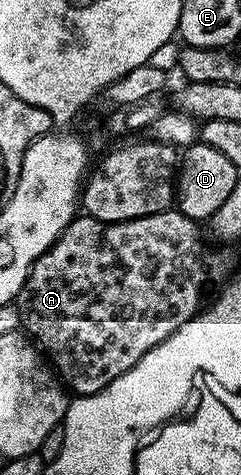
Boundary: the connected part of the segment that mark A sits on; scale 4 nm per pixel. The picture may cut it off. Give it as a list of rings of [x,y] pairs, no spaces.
[[[178,210],[158,212],[136,220],[122,220],[120,224],[105,224],[102,220],[94,220],[92,216],[79,214],[60,234],[55,245],[35,260],[34,266],[31,267],[31,273],[28,274],[17,297],[19,322],[22,331],[41,349],[44,357],[49,361],[50,367],[57,373],[58,379],[75,396],[97,394],[105,386],[109,386],[109,382],[113,382],[121,374],[125,374],[133,366],[137,366],[137,362],[141,362],[143,355],[149,350],[153,350],[153,346],[165,342],[165,338],[172,336],[182,324],[199,315],[201,305],[199,305],[198,290],[195,288],[175,288],[175,276],[179,280],[191,280],[203,267],[219,268],[223,264],[222,258],[217,253],[199,252],[199,228],[200,225],[196,221],[190,220],[185,213]]]

